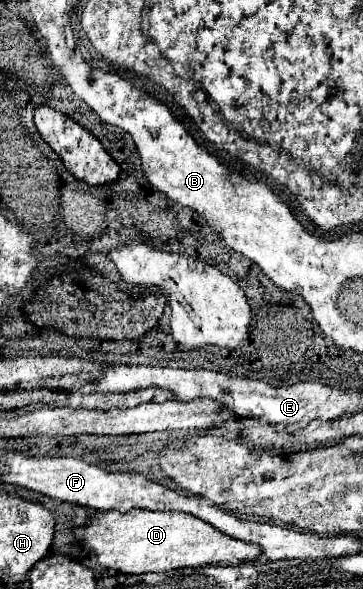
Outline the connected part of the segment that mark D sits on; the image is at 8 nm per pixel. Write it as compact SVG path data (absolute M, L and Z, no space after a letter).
M130 509L126 513L120 511L98 511L90 523L84 525L84 535L80 545L88 551L98 555L98 563L106 569L114 569L120 573L162 573L162 571L172 571L178 567L204 567L210 563L218 565L236 565L236 563L246 563L254 561L260 553L260 549L254 543L244 543L238 539L232 539L228 535L222 535L216 527L210 523L190 517L188 513L154 513L154 511L144 511L144 509Z

